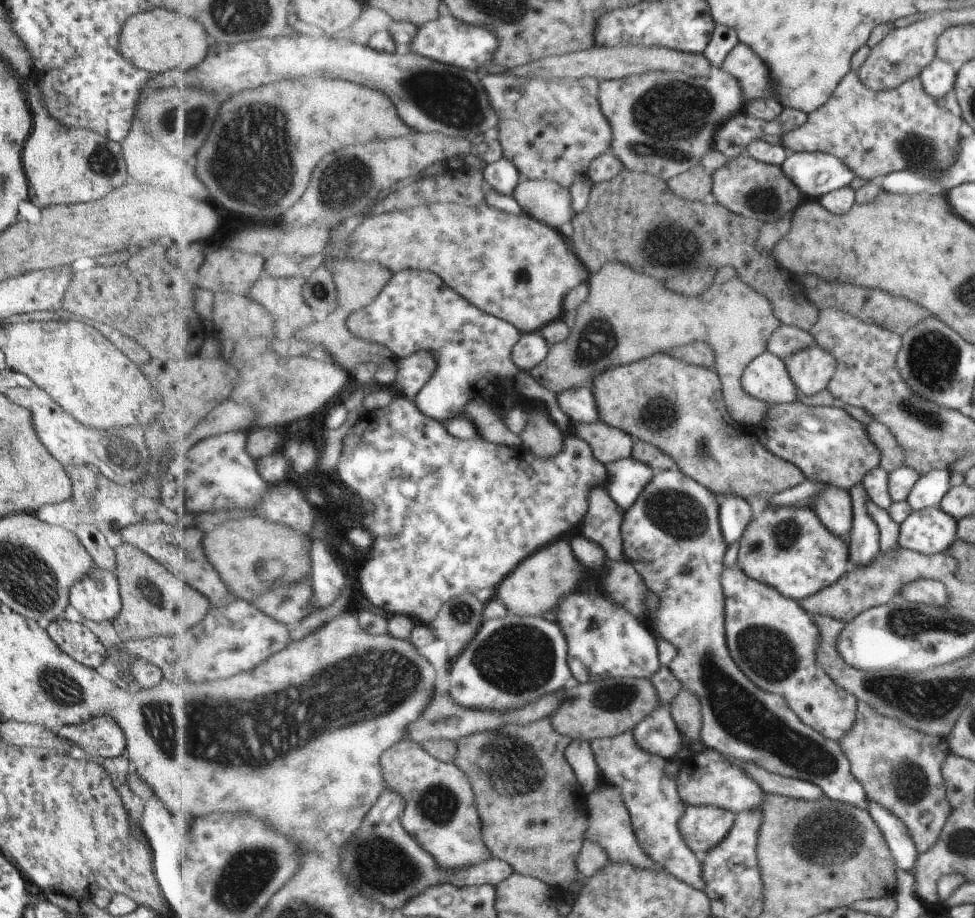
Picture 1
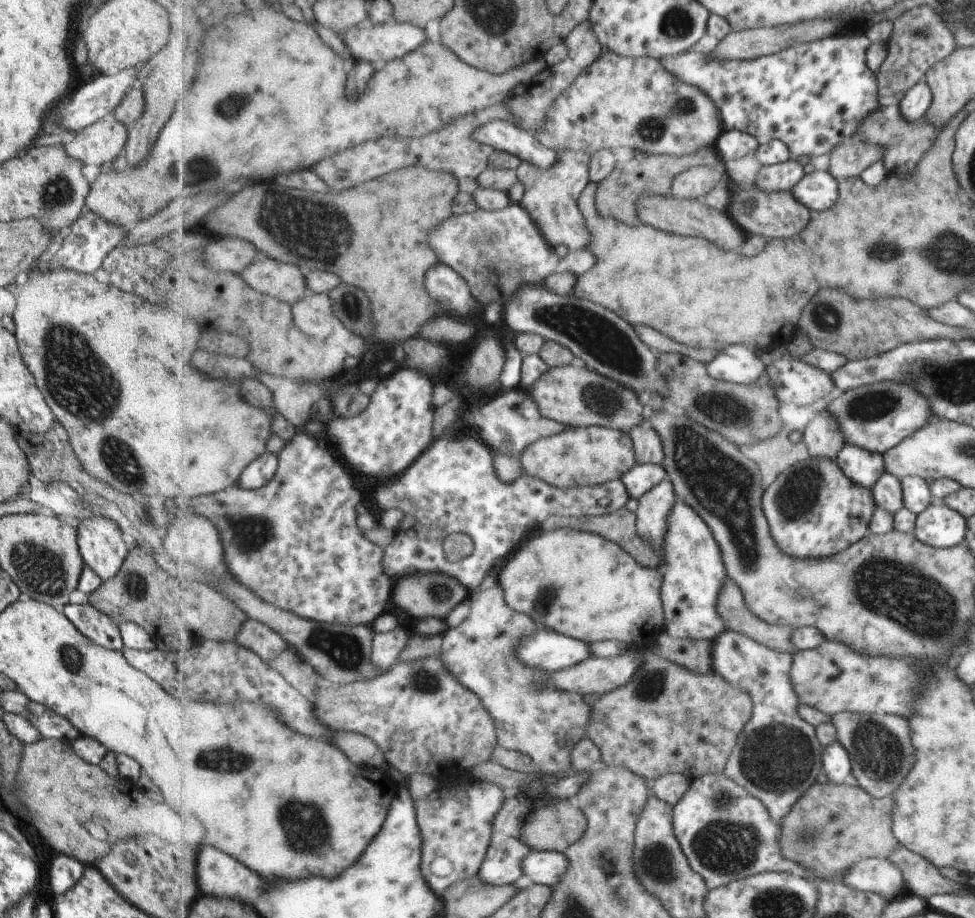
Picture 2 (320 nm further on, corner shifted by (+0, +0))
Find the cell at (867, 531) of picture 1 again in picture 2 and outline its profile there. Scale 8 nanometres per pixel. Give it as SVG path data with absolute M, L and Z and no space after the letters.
M843 443L839 458L836 462L840 465L841 473L853 484L871 490L877 478L884 471L882 454L867 452L857 446L849 446Z

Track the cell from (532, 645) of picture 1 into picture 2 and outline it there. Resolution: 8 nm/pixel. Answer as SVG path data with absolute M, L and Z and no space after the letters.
M541 627L541 630L539 630L537 634L531 634L529 638L525 638L525 640L517 646L515 652L517 652L517 658L523 660L527 666L531 666L531 668L535 668L535 670L541 670L541 672L550 673L576 666L593 657L589 643L564 636L548 627Z

